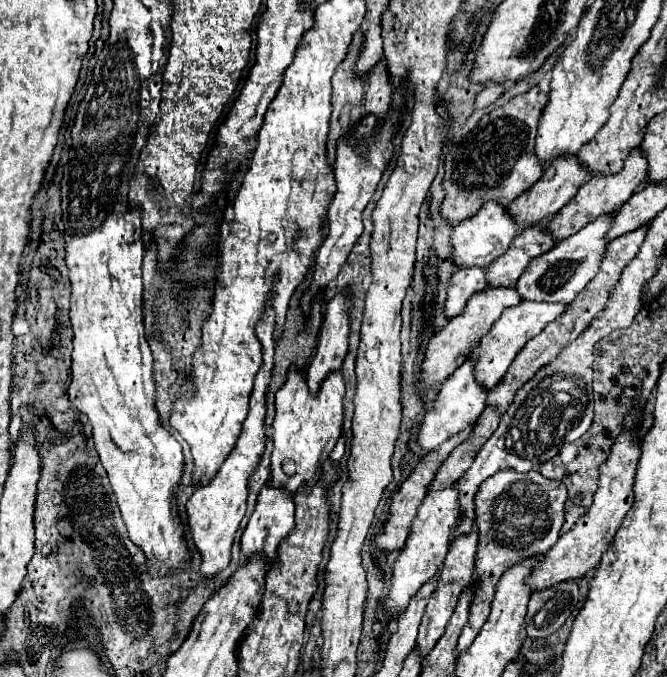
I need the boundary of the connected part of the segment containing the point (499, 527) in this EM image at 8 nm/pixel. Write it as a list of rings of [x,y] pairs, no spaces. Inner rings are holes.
[[[511,469],[497,471],[485,479],[475,499],[475,525],[479,529],[479,547],[475,559],[475,579],[481,581],[481,589],[469,609],[469,621],[459,637],[457,651],[469,647],[477,637],[477,631],[485,623],[495,597],[497,581],[519,559],[531,555],[543,555],[559,539],[563,525],[563,507],[567,501],[567,489],[561,481],[549,481],[537,471],[517,473]]]

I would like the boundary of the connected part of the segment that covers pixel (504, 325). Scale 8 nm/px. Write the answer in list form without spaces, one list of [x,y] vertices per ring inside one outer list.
[[[521,301],[519,305],[505,309],[503,315],[491,327],[491,331],[481,339],[479,347],[475,347],[473,353],[471,353],[471,357],[477,359],[477,365],[475,365],[477,383],[481,383],[487,389],[493,389],[499,383],[499,379],[505,375],[505,371],[511,365],[511,361],[523,349],[523,345],[529,339],[533,339],[535,335],[539,335],[543,331],[543,327],[547,323],[555,321],[565,309],[567,309],[565,303],[545,303],[545,301],[543,303],[537,303],[537,301]]]

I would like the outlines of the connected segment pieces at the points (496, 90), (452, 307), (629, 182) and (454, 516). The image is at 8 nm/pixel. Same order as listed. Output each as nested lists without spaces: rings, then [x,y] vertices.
[[[487,87],[487,89],[483,89],[483,91],[477,95],[477,99],[475,99],[473,107],[475,107],[475,109],[483,109],[483,107],[487,107],[487,105],[495,103],[495,101],[497,101],[497,97],[499,97],[501,93],[503,93],[503,91],[501,91],[501,87]]]
[[[461,267],[451,277],[451,283],[447,287],[447,305],[445,305],[447,319],[459,315],[465,309],[469,297],[485,287],[487,287],[485,267]]]
[[[635,147],[629,157],[625,159],[623,163],[623,169],[619,173],[613,173],[613,175],[595,175],[591,177],[579,191],[577,195],[567,203],[565,209],[561,209],[545,227],[547,231],[559,241],[559,239],[565,239],[569,235],[573,235],[575,231],[583,229],[589,221],[597,219],[597,215],[603,215],[605,211],[617,211],[647,179],[647,161],[645,161],[645,155],[643,155],[643,149],[641,147]]]
[[[457,483],[439,489],[439,491],[429,491],[429,495],[423,499],[417,519],[413,521],[413,531],[407,537],[405,547],[401,549],[395,565],[393,565],[393,579],[391,579],[391,591],[385,597],[385,609],[395,615],[399,611],[405,609],[405,603],[409,603],[411,595],[417,593],[417,589],[431,577],[435,577],[435,573],[441,569],[451,541],[453,541],[453,533],[455,527],[461,521],[461,505],[457,499]]]

